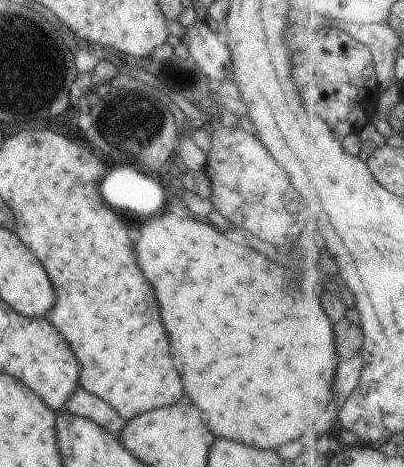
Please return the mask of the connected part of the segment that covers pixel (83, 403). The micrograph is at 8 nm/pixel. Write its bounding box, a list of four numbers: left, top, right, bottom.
[65,387,126,437]

